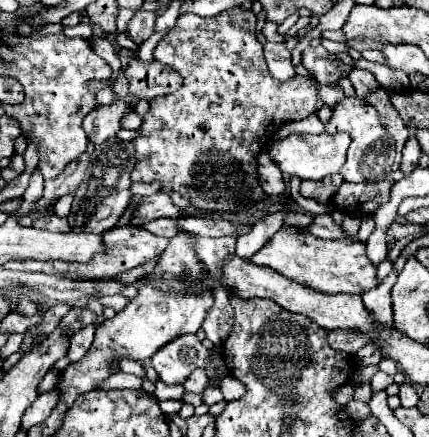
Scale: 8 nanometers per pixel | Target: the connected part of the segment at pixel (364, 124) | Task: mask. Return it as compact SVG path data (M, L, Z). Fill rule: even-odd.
M355 95L355 97L343 97L341 101L337 101L337 105L333 107L333 115L331 115L329 123L325 125L325 129L347 131L353 139L353 143L349 145L349 151L347 151L347 161L339 171L345 181L375 183L375 181L385 179L391 173L391 167L393 167L393 161L395 161L393 139L381 127L375 107L369 105L365 99Z

